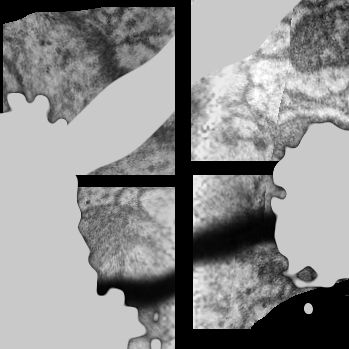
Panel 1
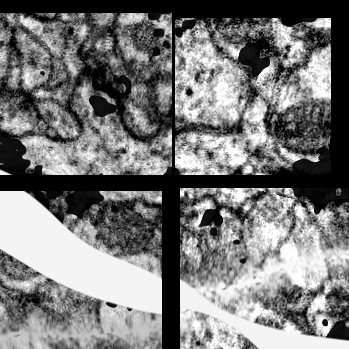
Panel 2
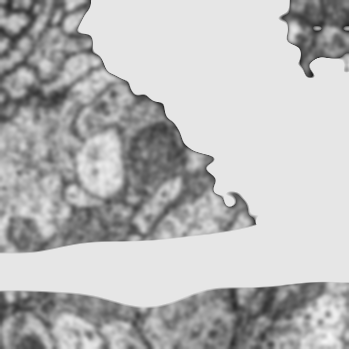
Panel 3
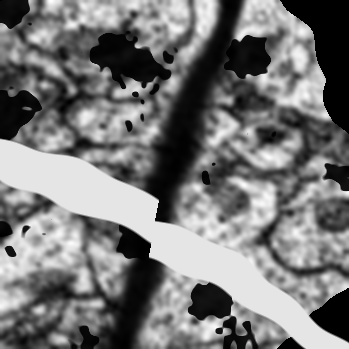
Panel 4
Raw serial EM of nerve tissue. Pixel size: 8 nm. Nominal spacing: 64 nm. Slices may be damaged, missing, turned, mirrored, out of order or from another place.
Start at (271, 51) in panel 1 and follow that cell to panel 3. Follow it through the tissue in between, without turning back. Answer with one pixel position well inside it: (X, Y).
(13, 23)

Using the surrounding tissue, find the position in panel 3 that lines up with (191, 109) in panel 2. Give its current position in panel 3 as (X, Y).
(250, 344)

